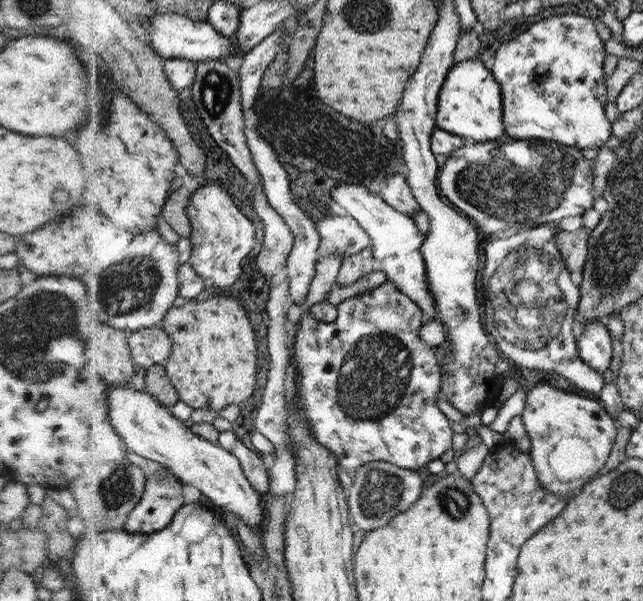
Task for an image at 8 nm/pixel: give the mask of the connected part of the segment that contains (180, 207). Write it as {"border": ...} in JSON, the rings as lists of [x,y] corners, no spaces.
{"border":[[[180,187],[174,191],[165,204],[164,219],[178,232],[181,238],[191,237],[193,226],[189,217],[189,206],[195,192]]]}

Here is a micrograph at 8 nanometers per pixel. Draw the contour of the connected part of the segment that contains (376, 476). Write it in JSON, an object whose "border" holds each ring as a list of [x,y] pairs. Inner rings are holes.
{"border":[[[372,462],[356,471],[356,480],[347,489],[351,517],[362,530],[370,532],[386,526],[400,513],[411,509],[422,497],[424,480],[414,471],[386,462]]]}

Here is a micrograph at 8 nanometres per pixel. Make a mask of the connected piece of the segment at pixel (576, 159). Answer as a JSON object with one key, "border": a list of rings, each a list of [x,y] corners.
{"border":[[[508,134],[493,141],[475,142],[451,152],[439,169],[440,192],[468,218],[472,218],[485,233],[506,230],[527,230],[546,224],[562,222],[568,216],[593,214],[594,166],[593,161],[582,156],[578,147],[566,146],[548,139],[530,138],[516,140]]]}

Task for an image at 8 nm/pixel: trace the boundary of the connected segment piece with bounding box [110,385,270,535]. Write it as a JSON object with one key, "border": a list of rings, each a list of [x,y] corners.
{"border":[[[126,385],[111,389],[111,421],[128,444],[130,452],[160,462],[170,468],[186,485],[194,485],[214,505],[237,518],[244,519],[259,534],[264,534],[270,522],[265,494],[256,490],[244,471],[243,463],[231,451],[195,434],[191,427],[173,415],[167,407],[148,390],[140,391]]]}

